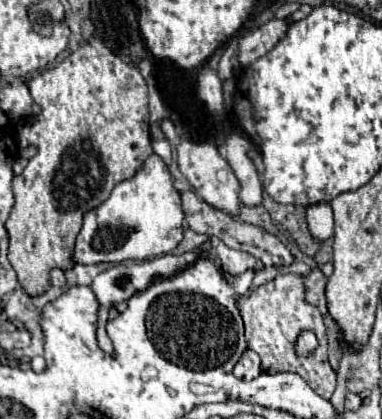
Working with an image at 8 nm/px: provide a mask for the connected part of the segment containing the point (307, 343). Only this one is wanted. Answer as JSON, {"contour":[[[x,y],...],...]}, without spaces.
{"contour":[[[304,330],[304,332],[298,336],[295,350],[300,356],[308,356],[308,354],[310,354],[310,352],[312,352],[316,346],[318,346],[318,340],[316,340],[314,332]]]}

